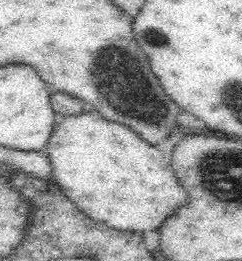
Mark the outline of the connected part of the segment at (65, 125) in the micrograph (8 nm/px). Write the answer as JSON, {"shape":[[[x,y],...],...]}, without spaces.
{"shape":[[[94,108],[58,117],[44,148],[50,178],[84,214],[104,220],[112,228],[156,228],[176,206],[186,202],[186,192],[156,146],[148,144],[129,126],[110,120]]]}

